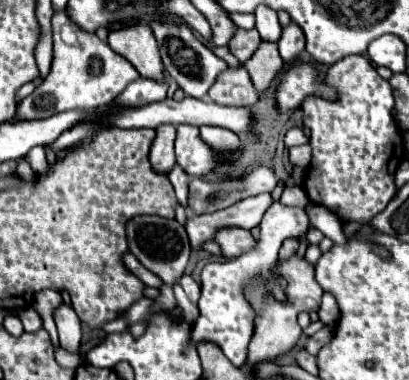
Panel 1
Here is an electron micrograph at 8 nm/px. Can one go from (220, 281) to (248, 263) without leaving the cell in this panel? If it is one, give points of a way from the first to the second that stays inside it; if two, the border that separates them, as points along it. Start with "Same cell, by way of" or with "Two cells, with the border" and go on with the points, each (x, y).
Same cell, by way of (237, 279)

